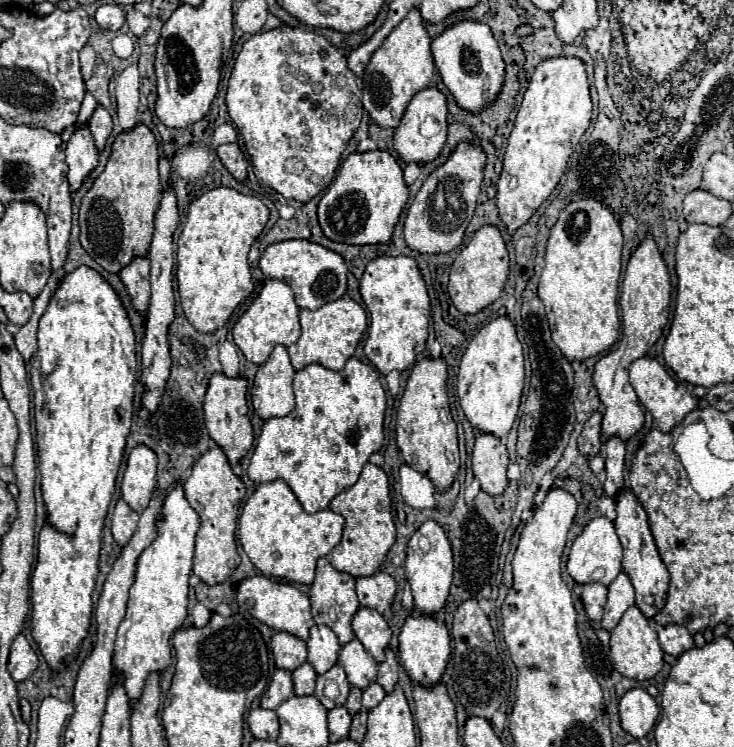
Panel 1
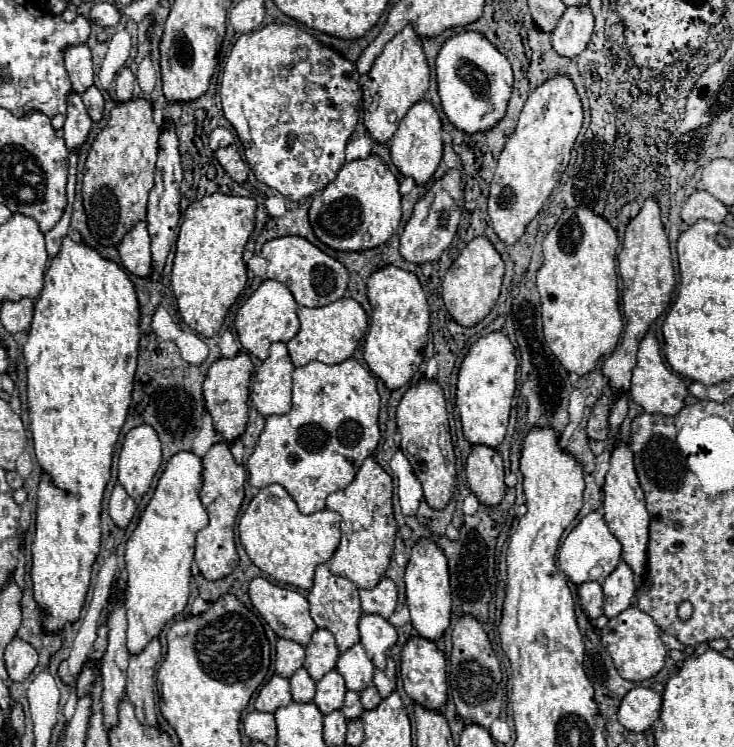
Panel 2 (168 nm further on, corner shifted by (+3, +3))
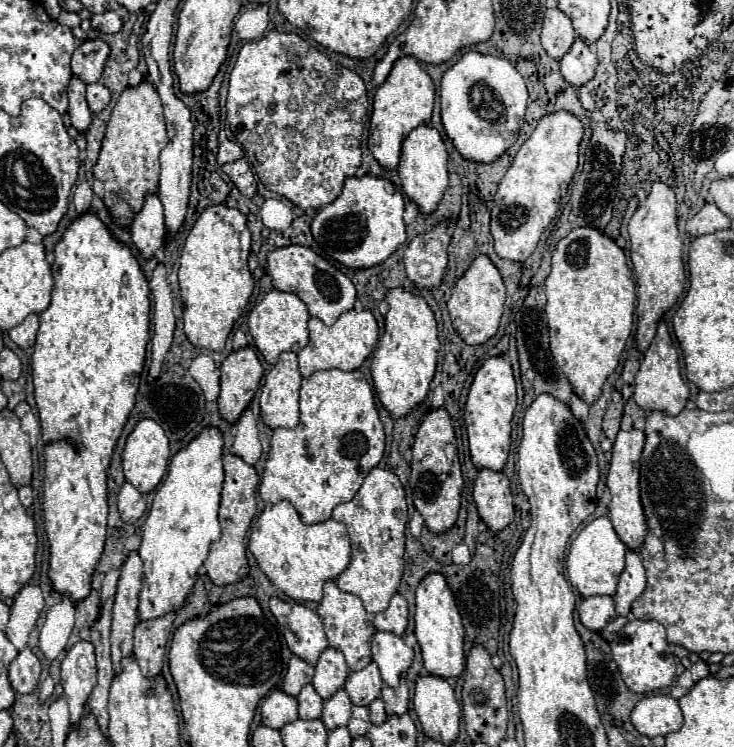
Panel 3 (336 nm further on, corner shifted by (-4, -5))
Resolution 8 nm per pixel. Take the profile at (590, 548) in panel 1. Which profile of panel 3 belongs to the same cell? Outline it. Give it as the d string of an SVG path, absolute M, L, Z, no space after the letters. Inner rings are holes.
M606 515L590 521L578 533L578 537L572 541L572 547L568 553L566 571L568 571L568 579L570 579L572 587L582 597L614 595L618 577L624 571L624 549L626 549L626 545L620 541L620 537L616 535L616 531Z

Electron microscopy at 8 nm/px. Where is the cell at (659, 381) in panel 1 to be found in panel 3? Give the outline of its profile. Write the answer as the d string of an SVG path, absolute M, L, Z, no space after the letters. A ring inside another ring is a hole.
M664 319L658 323L658 331L654 341L650 343L650 347L646 349L644 357L642 357L642 365L636 373L636 389L634 389L634 401L644 409L644 411L664 411L668 415L678 415L686 401L690 397L688 385L682 379L680 373L679 354L672 343L668 327L664 323Z

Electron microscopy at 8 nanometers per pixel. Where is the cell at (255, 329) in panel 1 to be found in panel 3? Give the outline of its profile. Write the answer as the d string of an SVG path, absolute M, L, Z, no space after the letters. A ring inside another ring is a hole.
M274 289L250 311L248 325L250 325L250 335L256 343L256 349L264 355L264 359L270 365L274 365L280 353L284 351L298 353L308 343L308 319L310 319L308 307L298 295Z

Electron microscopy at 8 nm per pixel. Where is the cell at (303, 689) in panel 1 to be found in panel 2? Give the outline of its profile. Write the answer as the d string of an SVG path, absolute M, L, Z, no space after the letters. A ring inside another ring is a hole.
M305 667L297 669L289 681L291 681L293 701L307 703L307 701L311 701L315 697L315 681L311 679L311 675L307 673Z

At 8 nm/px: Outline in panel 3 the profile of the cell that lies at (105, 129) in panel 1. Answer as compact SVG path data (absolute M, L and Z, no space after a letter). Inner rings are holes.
M102 83L86 85L86 101L94 113L102 111L110 101L110 91Z

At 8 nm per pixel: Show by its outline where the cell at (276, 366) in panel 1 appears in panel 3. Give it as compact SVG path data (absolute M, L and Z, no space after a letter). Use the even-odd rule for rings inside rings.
M286 351L264 379L260 393L260 415L264 425L278 429L294 429L300 423L298 391L302 375L298 371L296 353Z

